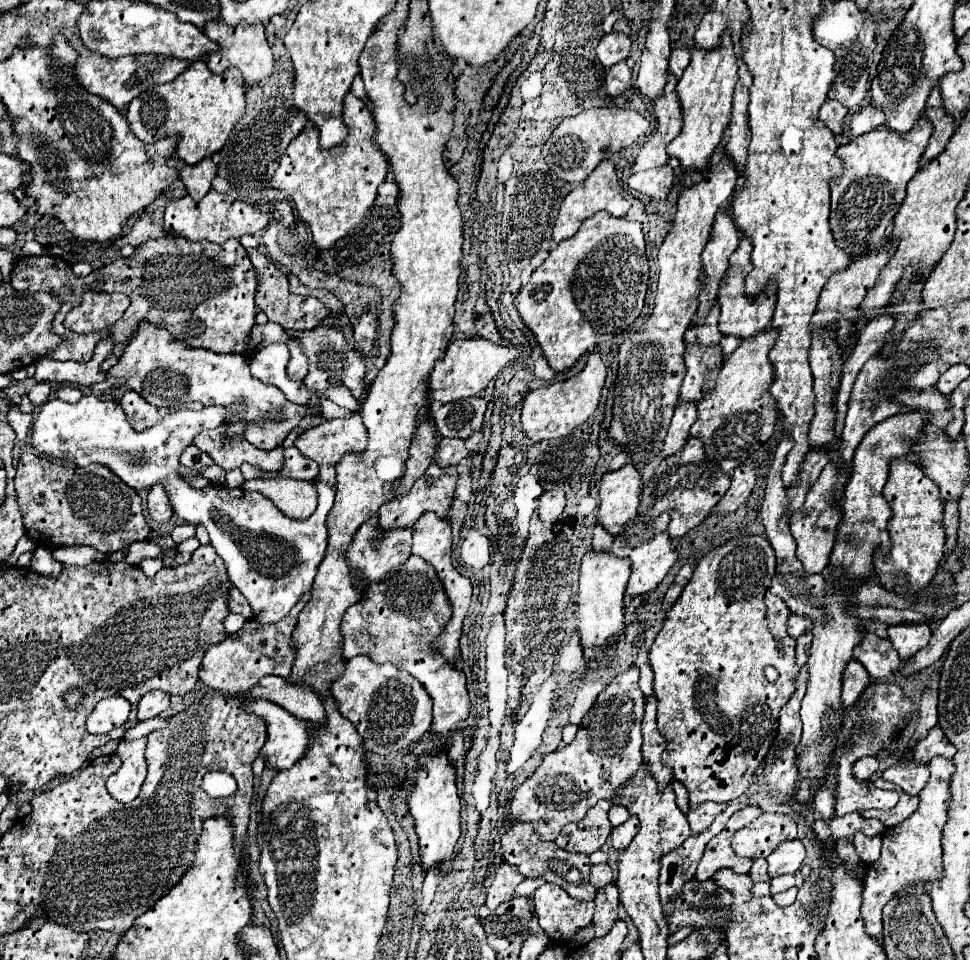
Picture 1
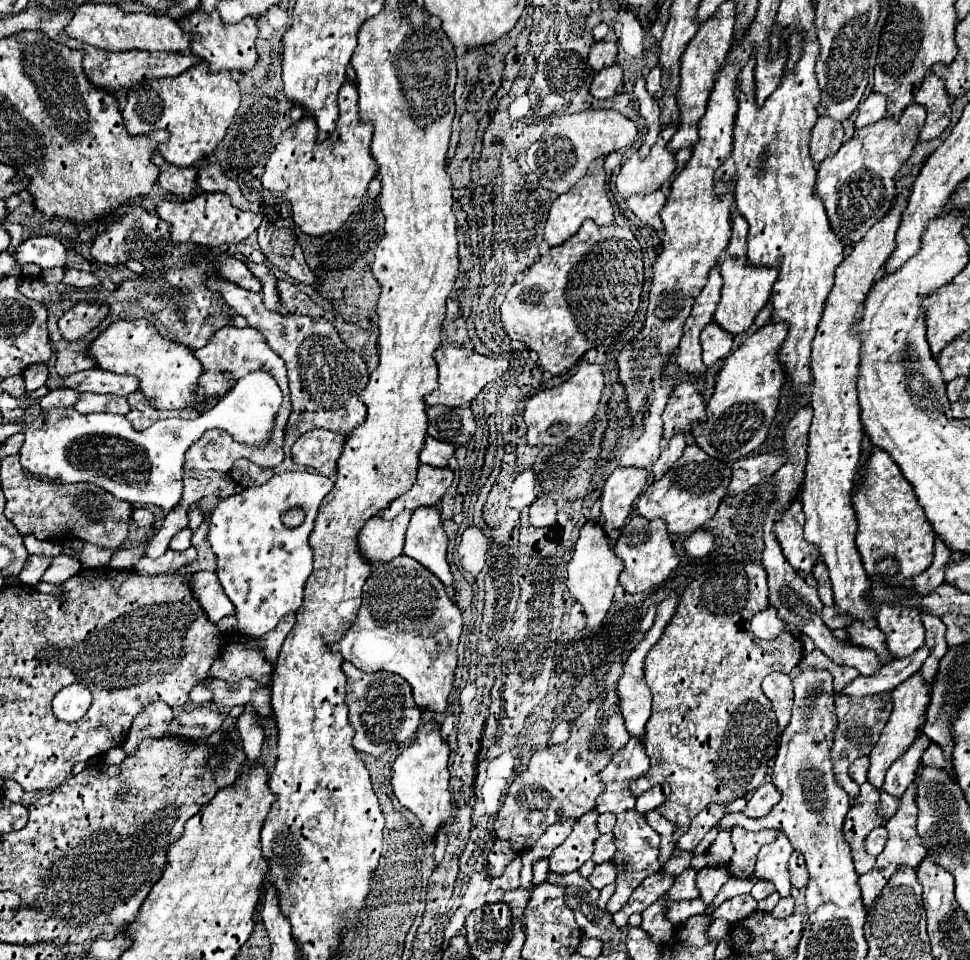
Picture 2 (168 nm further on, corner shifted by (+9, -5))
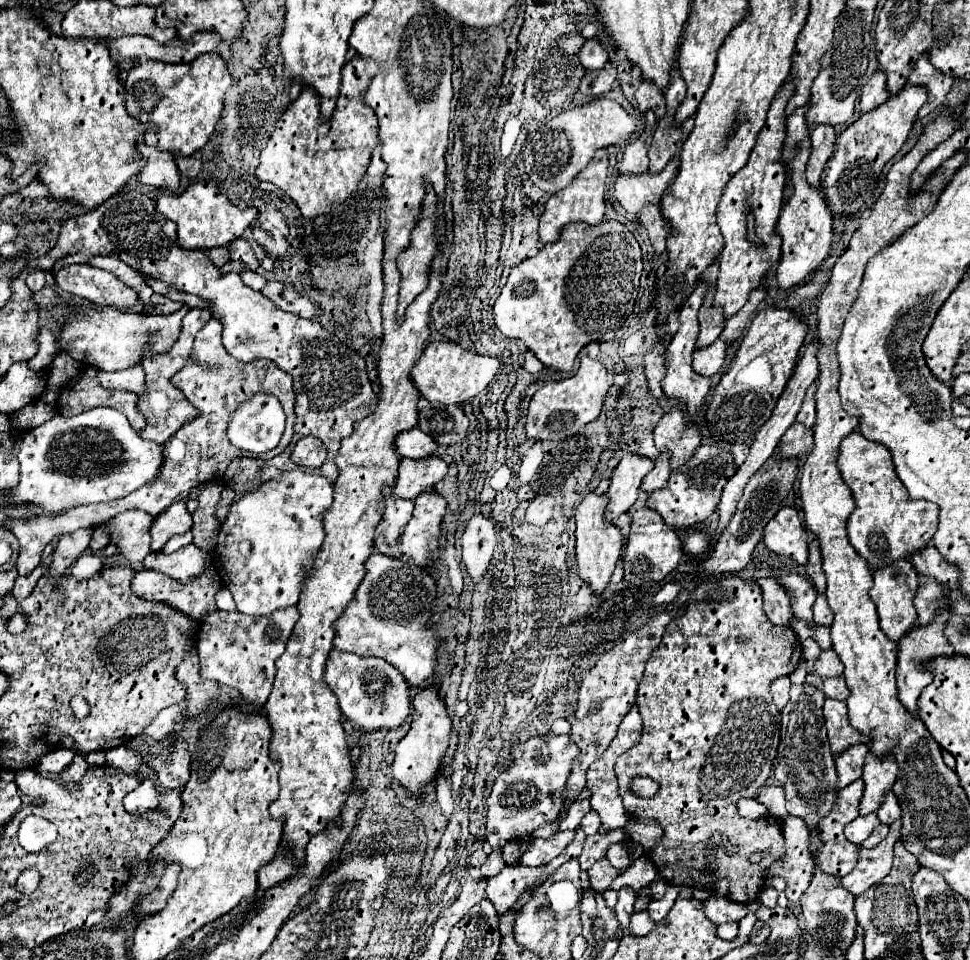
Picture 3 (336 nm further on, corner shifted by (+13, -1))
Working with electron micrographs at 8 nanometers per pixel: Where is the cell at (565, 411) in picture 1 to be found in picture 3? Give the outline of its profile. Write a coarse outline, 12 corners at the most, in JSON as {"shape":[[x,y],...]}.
{"shape":[[583,356],[527,410],[527,438],[561,440],[601,414],[607,368]]}

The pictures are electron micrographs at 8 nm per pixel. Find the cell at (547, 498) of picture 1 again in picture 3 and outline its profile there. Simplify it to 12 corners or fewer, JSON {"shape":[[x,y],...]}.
{"shape":[[547,494],[533,498],[527,522],[545,526],[555,502]]}

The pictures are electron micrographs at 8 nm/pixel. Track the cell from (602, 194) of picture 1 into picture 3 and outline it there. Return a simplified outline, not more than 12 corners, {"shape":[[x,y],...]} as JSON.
{"shape":[[607,150],[547,200],[539,218],[543,244],[565,224],[605,216]]}

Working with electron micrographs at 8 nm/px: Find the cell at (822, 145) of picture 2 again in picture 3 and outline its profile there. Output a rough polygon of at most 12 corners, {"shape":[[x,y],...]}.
{"shape":[[827,124],[811,132],[807,180],[821,190],[821,174],[833,156],[835,130]]}

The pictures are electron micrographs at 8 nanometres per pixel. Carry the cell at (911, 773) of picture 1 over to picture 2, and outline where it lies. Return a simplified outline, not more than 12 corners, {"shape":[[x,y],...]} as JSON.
{"shape":[[881,790],[881,814],[885,818],[897,812],[899,798]]}

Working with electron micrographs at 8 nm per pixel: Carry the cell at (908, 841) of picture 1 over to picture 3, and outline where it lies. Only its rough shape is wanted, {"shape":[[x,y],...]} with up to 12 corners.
{"shape":[[901,820],[875,848],[861,848],[851,874],[839,878],[851,894],[863,894],[893,864]]}

